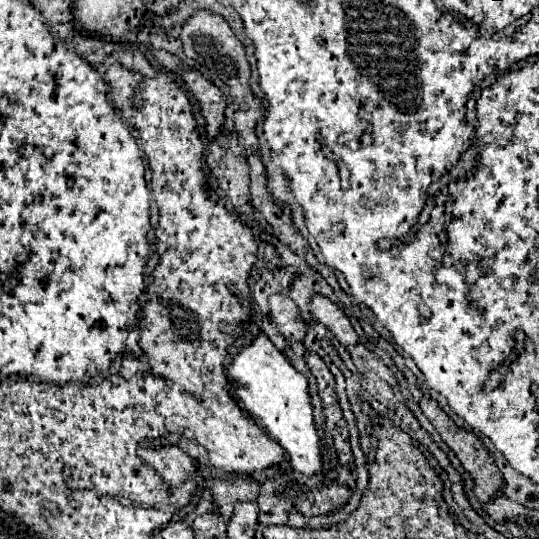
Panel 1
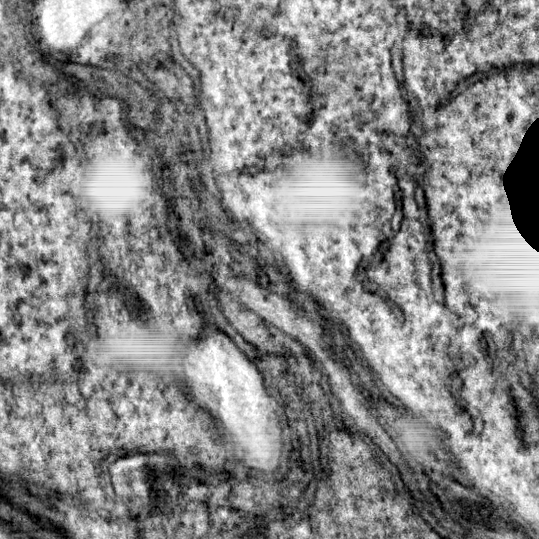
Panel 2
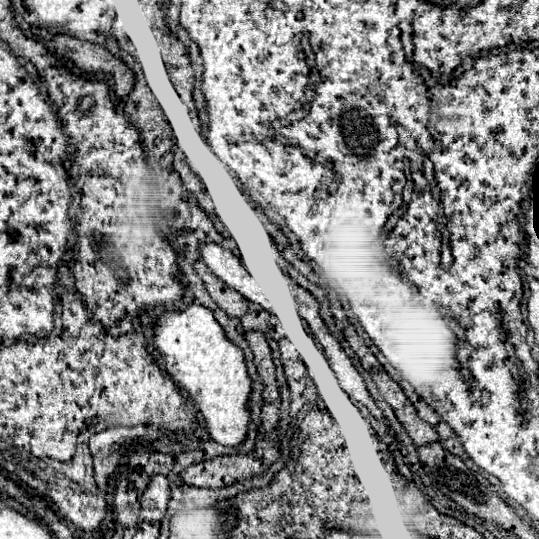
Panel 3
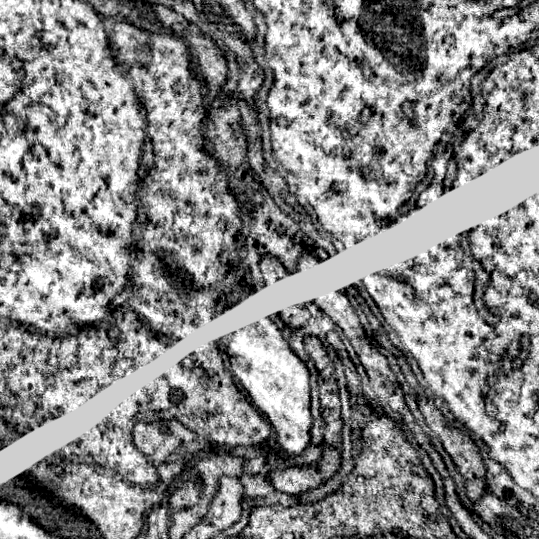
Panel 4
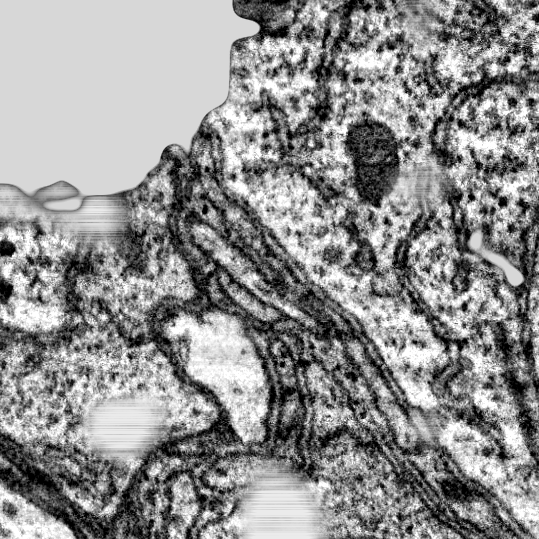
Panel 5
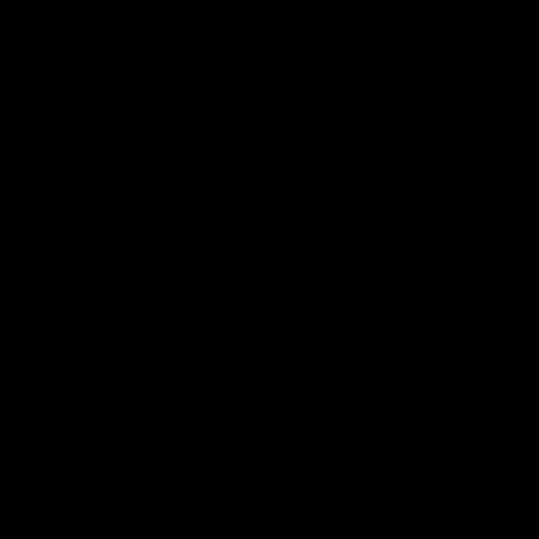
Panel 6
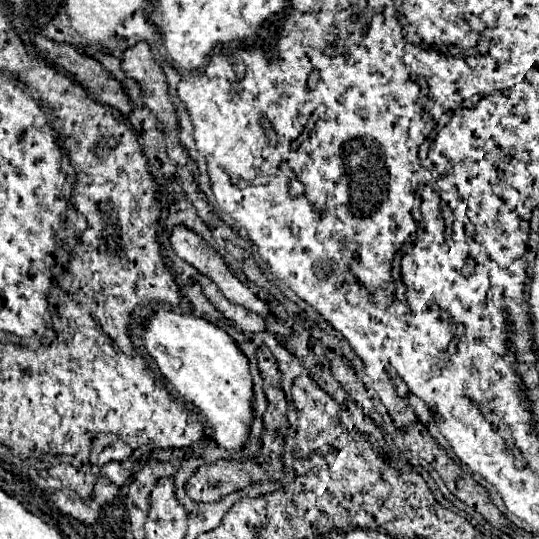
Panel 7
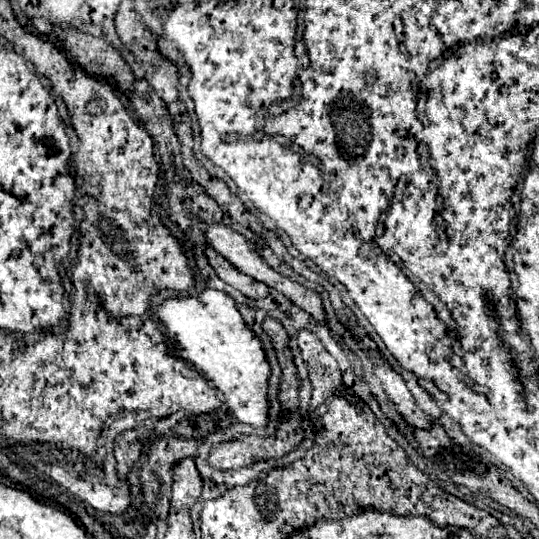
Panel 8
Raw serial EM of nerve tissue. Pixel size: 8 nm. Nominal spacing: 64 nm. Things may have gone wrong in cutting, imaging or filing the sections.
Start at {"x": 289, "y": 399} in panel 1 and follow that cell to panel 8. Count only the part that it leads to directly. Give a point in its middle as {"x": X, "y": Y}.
{"x": 209, "y": 333}

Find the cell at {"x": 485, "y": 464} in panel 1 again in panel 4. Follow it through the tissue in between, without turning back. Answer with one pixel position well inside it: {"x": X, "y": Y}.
{"x": 469, "y": 464}

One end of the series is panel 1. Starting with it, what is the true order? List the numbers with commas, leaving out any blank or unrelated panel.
1, 4, 2, 3, 8, 5, 7

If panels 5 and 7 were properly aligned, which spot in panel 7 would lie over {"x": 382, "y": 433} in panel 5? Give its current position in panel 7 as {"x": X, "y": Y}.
{"x": 389, "y": 421}

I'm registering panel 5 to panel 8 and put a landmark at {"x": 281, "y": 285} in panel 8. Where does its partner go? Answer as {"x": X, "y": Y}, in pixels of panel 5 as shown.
{"x": 297, "y": 311}

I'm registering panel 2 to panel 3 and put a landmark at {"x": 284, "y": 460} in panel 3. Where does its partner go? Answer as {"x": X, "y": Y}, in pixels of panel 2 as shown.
{"x": 309, "y": 479}

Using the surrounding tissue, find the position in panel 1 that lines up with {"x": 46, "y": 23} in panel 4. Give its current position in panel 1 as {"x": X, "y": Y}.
{"x": 40, "y": 84}

